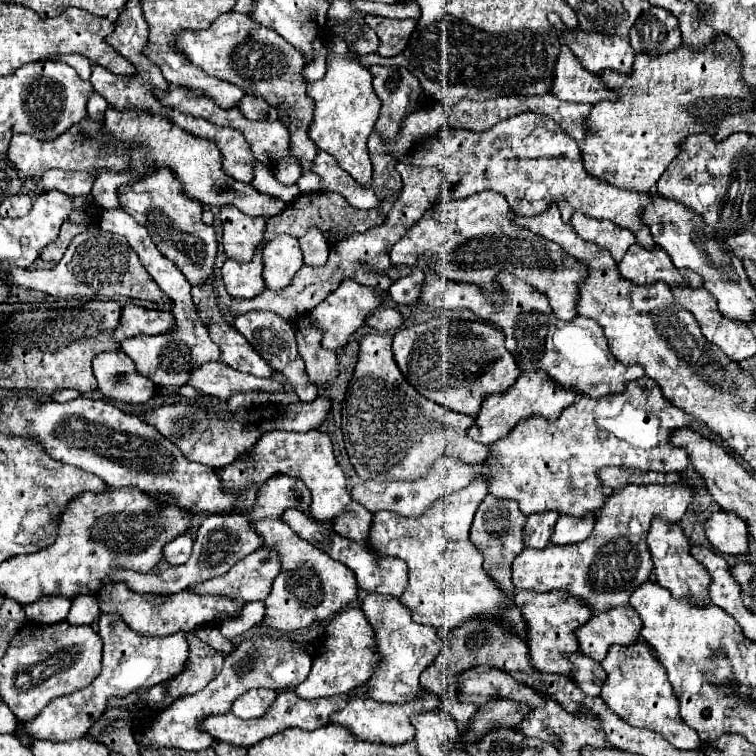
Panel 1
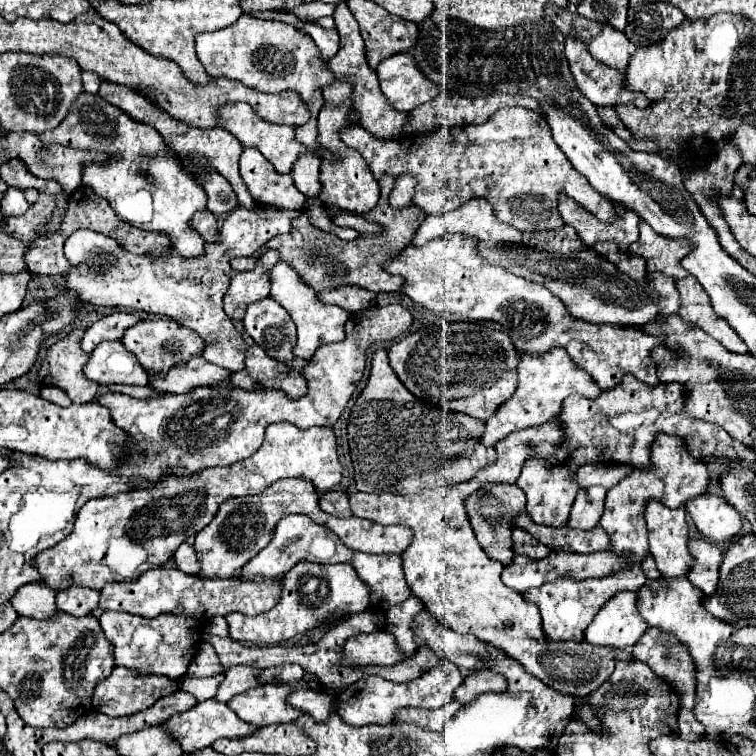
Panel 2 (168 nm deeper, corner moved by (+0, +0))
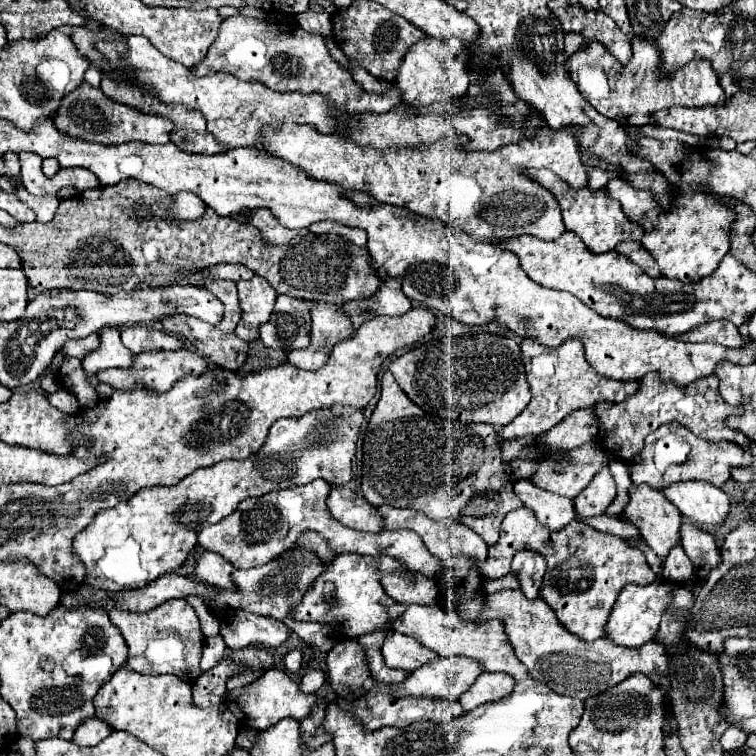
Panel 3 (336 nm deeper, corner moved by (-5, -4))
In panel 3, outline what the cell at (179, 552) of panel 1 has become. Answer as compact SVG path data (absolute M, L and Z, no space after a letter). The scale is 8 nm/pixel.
M205 551L201 553L201 557L195 559L195 577L209 585L231 589L233 587L231 571L233 571L233 565L217 553Z

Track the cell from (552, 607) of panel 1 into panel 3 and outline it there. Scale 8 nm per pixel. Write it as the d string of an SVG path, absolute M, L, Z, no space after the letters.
M521 507L517 511L511 511L503 523L501 523L501 537L499 541L489 549L489 555L485 561L481 561L481 573L488 580L497 579L511 571L511 562L513 555L521 549L533 549L539 551L545 559L547 559L547 573L541 585L541 599L555 611L559 623L571 631L573 635L577 635L583 641L595 641L599 637L605 635L605 623L609 619L611 607L617 599L617 595L621 593L621 589L627 583L639 583L639 585L647 585L653 583L653 571L645 561L643 551L637 551L637 547L631 547L629 543L625 543L621 537L617 535L609 535L603 531L593 529L591 525L583 523L583 521L571 521L563 531L549 531L547 527L543 527L537 519L535 513L529 507Z

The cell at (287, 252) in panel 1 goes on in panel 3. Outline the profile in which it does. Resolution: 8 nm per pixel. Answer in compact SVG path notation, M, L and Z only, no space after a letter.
M317 301L311 309L311 345L305 349L293 349L287 361L301 369L319 369L327 363L333 347L339 341L347 341L353 335L351 319L341 305Z

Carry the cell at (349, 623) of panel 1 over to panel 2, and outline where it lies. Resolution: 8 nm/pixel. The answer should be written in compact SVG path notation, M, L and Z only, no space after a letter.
M376 631L370 635L358 633L350 637L344 645L344 663L350 665L396 665L404 659L402 651L398 651L396 637L386 631Z

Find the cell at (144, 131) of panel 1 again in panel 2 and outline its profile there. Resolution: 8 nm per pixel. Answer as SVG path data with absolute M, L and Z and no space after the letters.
M102 81L98 95L100 95L102 99L106 99L108 103L120 107L124 113L130 113L132 119L136 119L136 121L140 121L140 123L146 123L146 125L152 125L152 127L164 137L164 143L166 143L172 151L176 151L180 157L186 157L188 153L202 153L202 155L210 161L210 165L212 165L222 177L226 177L226 179L230 181L230 185L234 187L234 191L236 191L236 195L238 195L238 205L242 205L242 207L254 207L256 201L254 201L254 199L250 197L250 193L246 191L246 185L242 183L242 177L240 177L240 173L238 173L238 159L240 159L240 155L242 155L242 145L240 145L240 141L238 141L230 131L220 129L220 127L216 127L216 129L196 129L196 127L190 127L190 125L186 125L186 123L182 123L182 121L178 121L178 119L166 115L166 111L162 111L158 105L154 105L152 101L148 101L146 97L142 97L140 93L132 91L132 89L126 87L126 85Z

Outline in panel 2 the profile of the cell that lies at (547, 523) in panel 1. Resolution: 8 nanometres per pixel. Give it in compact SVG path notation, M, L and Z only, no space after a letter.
M514 531L514 535L512 535L512 551L516 555L526 555L530 559L544 559L550 553L548 547L538 543L534 537L526 535L526 531Z

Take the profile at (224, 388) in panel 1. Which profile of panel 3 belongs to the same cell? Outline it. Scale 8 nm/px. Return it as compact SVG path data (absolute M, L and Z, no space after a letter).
M179 349L179 351L151 351L151 353L141 353L135 355L133 361L133 369L109 369L109 371L101 371L97 373L97 379L103 383L109 383L113 389L119 391L131 391L137 387L149 389L149 391L169 391L179 379L183 379L183 375L203 375L209 369L207 359L203 359L201 355L197 355L195 351L189 349Z

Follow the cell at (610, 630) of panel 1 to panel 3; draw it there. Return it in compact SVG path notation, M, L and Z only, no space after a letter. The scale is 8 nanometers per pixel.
M655 579L647 587L633 585L633 583L625 585L609 615L609 621L605 627L605 637L611 639L613 643L619 643L621 647L641 647L643 643L649 643L659 629L661 615L669 607L671 597L673 597L671 587L663 579Z

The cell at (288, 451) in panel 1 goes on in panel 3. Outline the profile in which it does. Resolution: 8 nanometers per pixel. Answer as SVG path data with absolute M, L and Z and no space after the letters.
M351 407L319 409L303 415L301 419L279 419L271 425L269 437L257 455L251 455L245 461L221 461L213 467L197 469L173 487L151 487L147 491L139 491L139 495L133 495L133 499L127 499L113 509L99 511L93 523L73 539L73 553L81 557L87 571L85 585L107 593L115 593L121 589L139 589L155 581L157 575L179 569L189 551L197 545L197 533L205 525L217 523L233 513L245 497L259 497L275 489L305 485L313 479L325 479L331 487L345 485L351 479L351 459L355 455L355 443L361 423L363 411Z

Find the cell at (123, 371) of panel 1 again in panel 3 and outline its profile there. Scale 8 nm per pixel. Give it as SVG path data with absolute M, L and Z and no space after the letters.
M103 329L99 331L101 343L99 347L83 357L83 369L87 375L97 375L99 371L111 369L111 367L133 367L133 353L121 343L117 329Z

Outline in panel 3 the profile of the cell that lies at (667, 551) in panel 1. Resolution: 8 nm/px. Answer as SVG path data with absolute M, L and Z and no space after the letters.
M641 485L641 487L633 487L631 493L629 493L629 503L625 507L625 515L627 519L641 531L645 543L661 557L661 559L667 559L669 551L677 545L681 545L681 515L679 515L679 509L673 505L673 503L667 503L667 497L647 485Z

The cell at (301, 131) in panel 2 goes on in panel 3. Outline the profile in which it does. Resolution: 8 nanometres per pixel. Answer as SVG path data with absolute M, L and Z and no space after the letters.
M229 17L221 23L217 39L211 43L207 55L199 65L193 67L196 77L225 71L241 81L257 81L275 91L301 91L301 93L321 93L327 101L349 115L359 113L385 113L393 105L401 103L401 93L393 87L389 95L367 95L351 79L351 73L331 59L325 39L321 35L311 35L299 25L285 23L265 23L253 17Z

